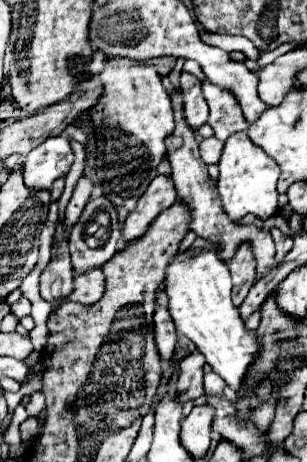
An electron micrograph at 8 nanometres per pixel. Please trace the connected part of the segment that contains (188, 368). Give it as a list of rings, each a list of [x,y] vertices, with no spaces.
[[[193,352],[181,362],[179,378],[177,378],[177,400],[181,404],[205,394],[205,390],[203,390],[203,364],[205,364],[205,358],[201,356],[201,352]]]

